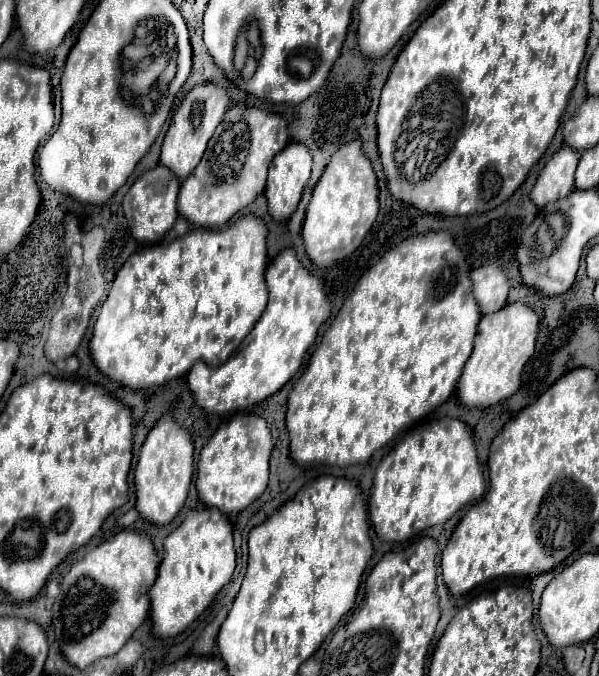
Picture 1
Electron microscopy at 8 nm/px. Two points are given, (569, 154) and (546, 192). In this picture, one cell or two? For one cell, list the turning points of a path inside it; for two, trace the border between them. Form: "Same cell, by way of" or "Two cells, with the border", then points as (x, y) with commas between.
Same cell, by way of (552, 172)

